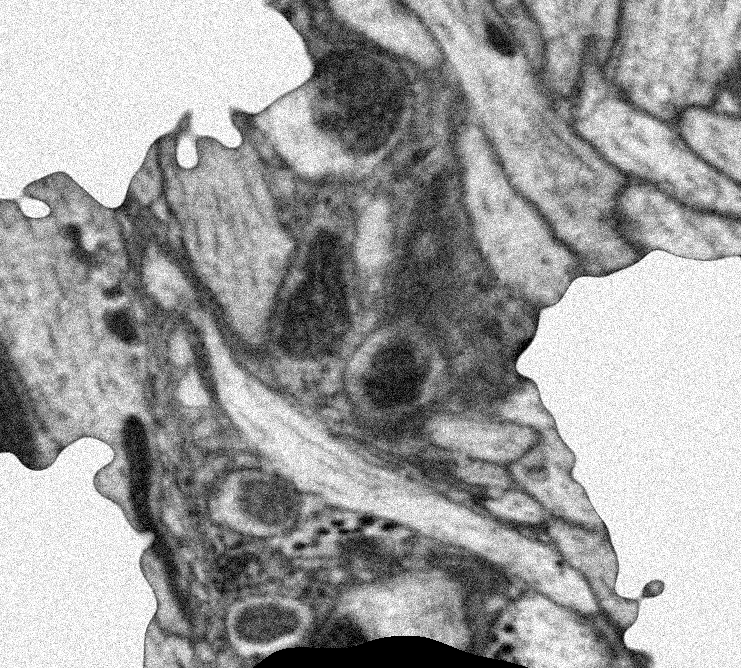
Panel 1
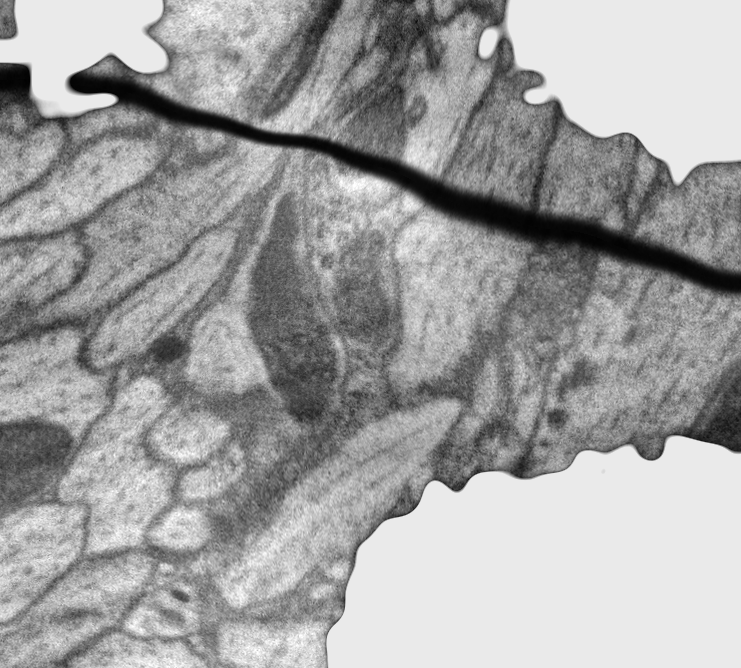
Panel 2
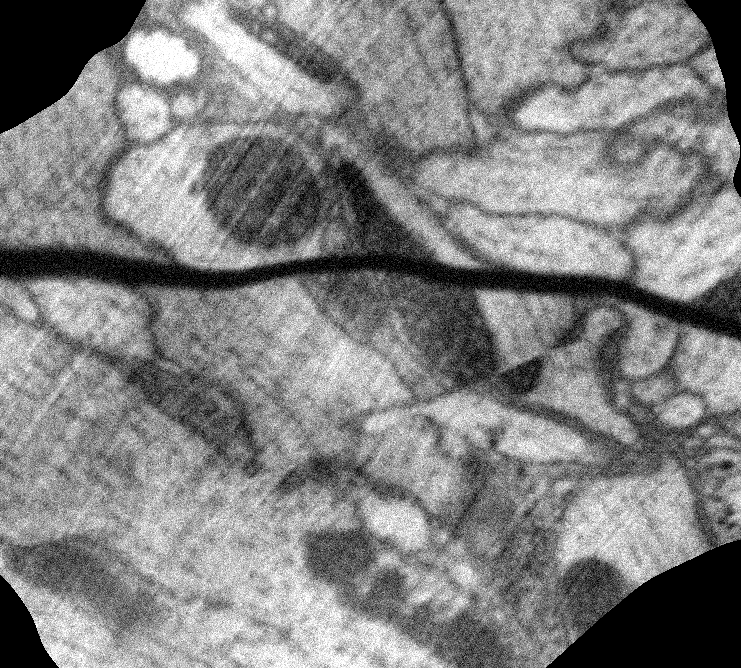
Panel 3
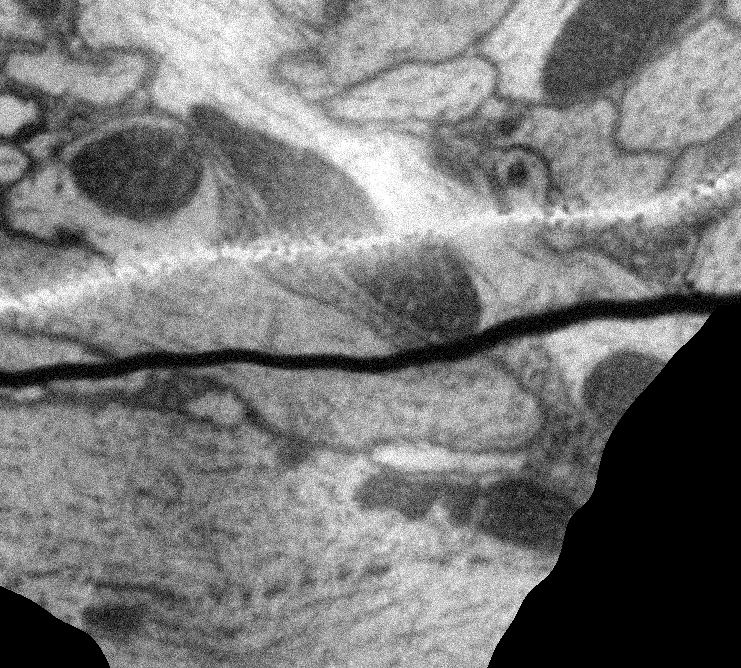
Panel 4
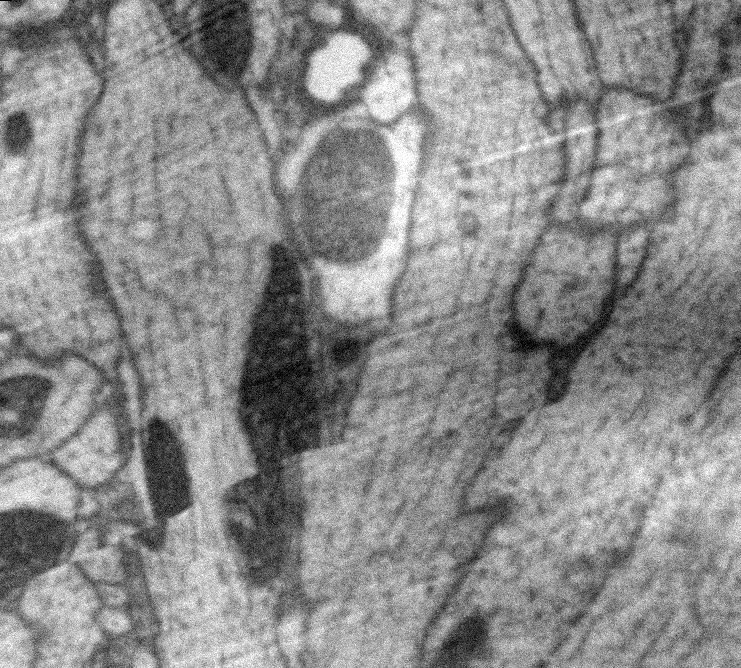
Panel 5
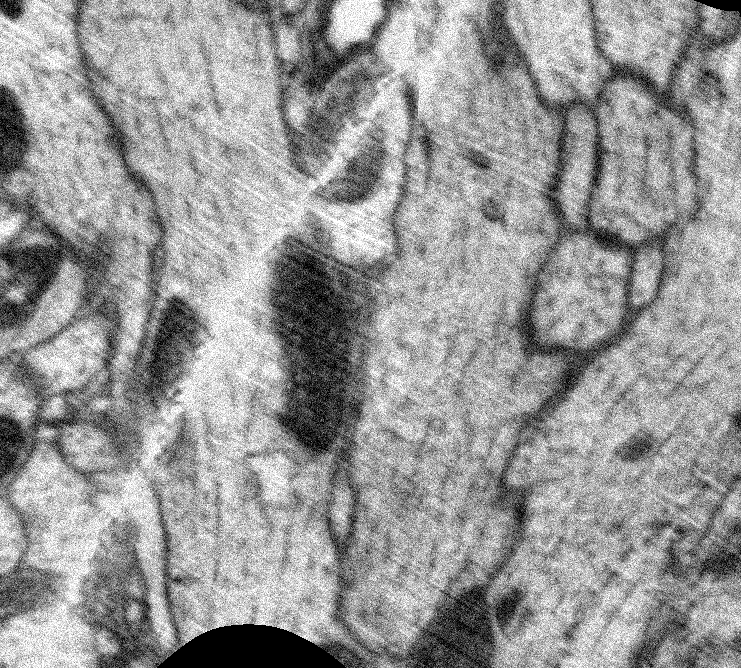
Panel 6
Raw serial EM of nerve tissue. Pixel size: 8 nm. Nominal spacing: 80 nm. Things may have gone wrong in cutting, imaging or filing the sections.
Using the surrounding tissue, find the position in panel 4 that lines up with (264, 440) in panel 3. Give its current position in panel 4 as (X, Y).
(265, 395)

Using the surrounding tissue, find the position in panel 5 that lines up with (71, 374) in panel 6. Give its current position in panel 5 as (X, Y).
(89, 476)

